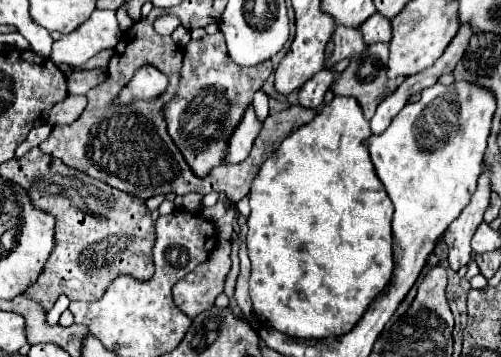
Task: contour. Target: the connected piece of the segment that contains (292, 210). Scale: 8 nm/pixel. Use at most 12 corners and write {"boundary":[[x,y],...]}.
{"boundary":[[335,97],[253,179],[249,295],[349,333],[393,277],[393,203]]}

